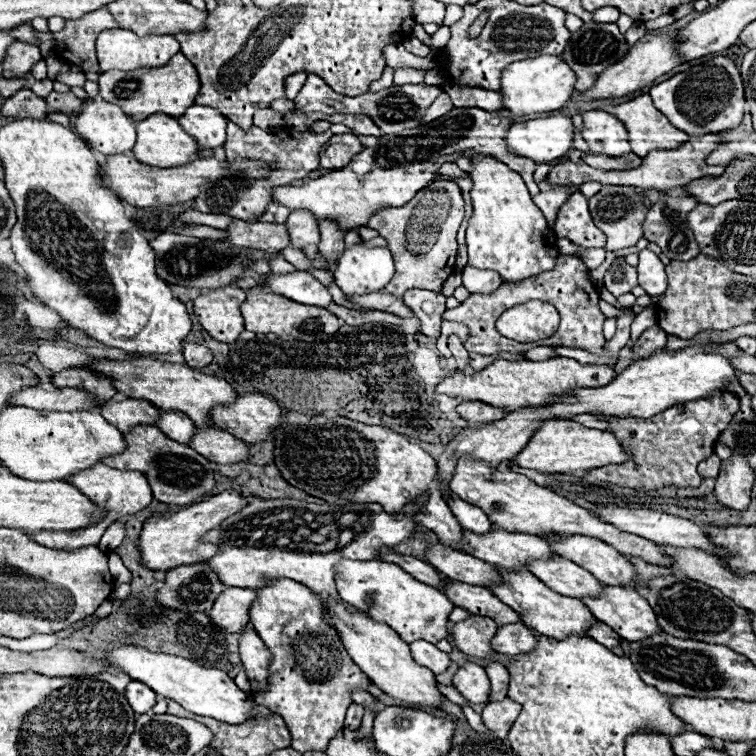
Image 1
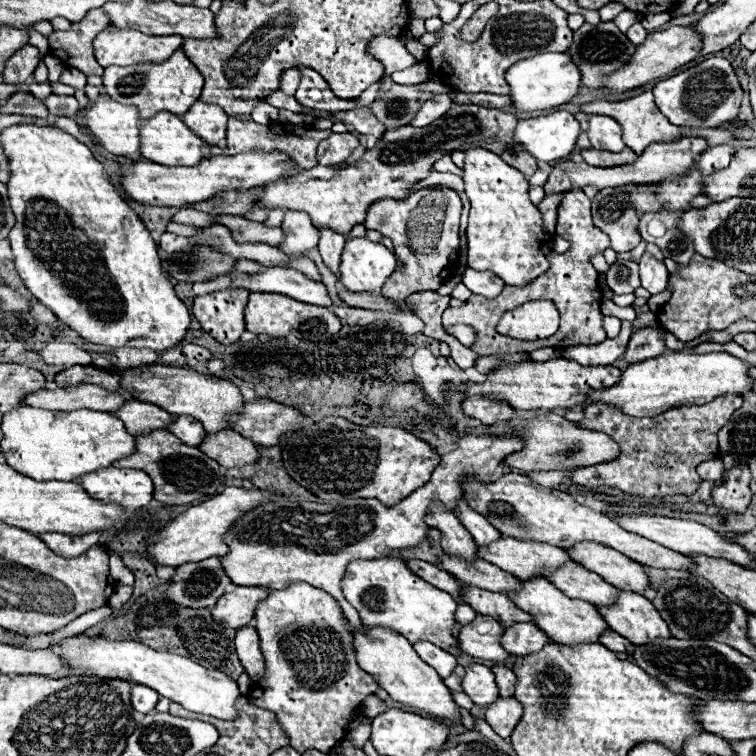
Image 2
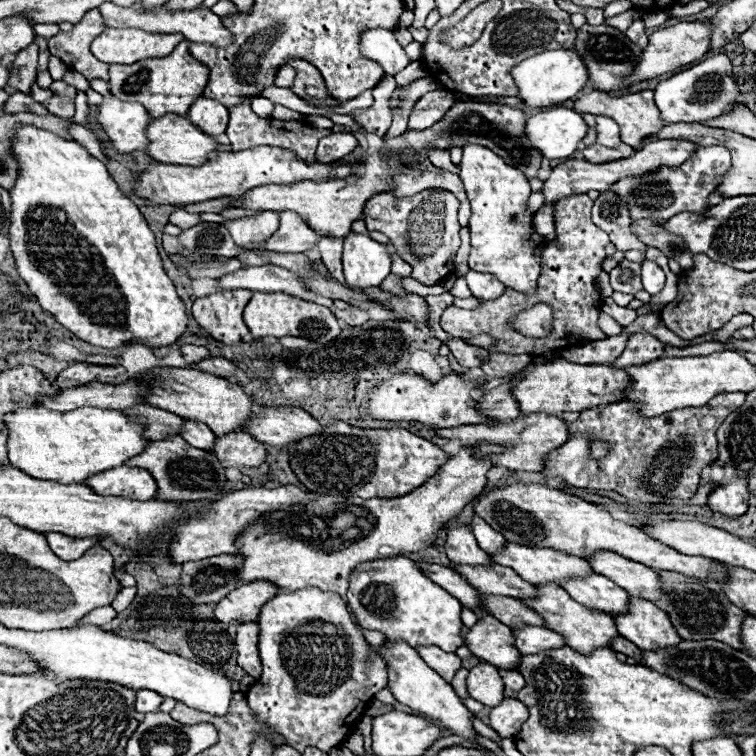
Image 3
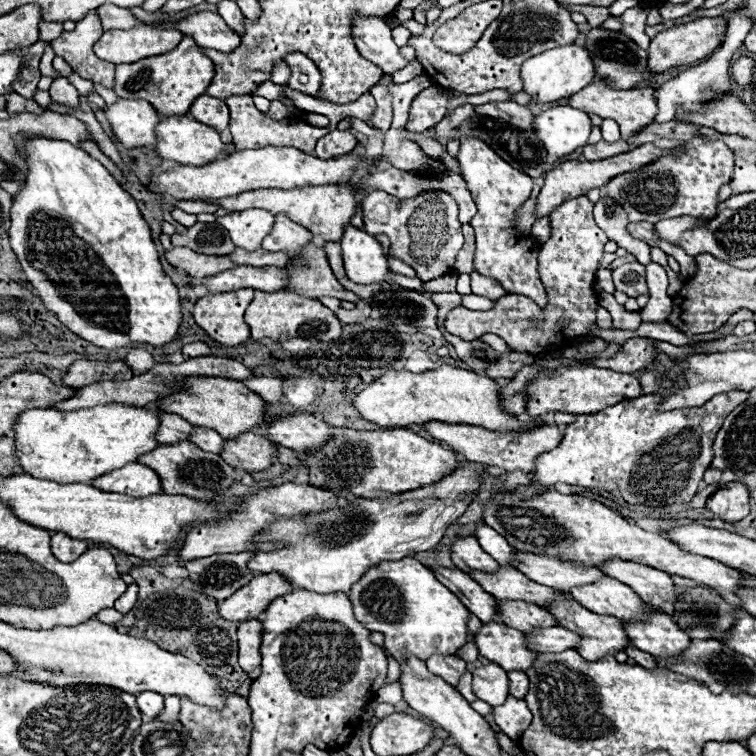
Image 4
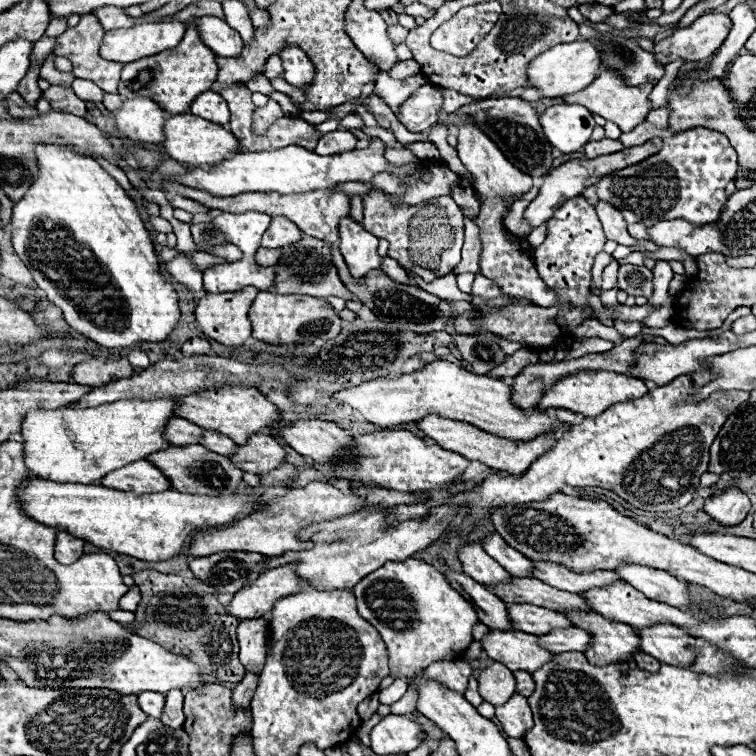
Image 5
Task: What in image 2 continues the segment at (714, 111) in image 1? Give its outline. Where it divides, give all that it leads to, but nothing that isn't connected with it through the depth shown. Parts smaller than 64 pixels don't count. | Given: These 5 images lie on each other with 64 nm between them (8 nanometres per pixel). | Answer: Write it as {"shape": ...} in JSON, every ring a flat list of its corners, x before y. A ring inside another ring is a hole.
{"shape":[[708,58,686,72,658,82,652,92,660,112,676,126,718,128,720,124,738,118,742,102,740,82,726,58]]}

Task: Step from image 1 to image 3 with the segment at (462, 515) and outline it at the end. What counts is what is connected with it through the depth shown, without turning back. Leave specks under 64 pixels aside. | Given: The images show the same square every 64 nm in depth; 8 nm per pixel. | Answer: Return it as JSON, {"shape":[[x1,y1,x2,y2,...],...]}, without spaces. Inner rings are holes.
{"shape":[[474,516,470,526,472,526,472,532,474,532,474,536,478,540,478,546,482,550,486,550,488,554,496,554,496,552,504,550,504,544,506,544,504,536,498,534,496,530,492,530,480,516]]}

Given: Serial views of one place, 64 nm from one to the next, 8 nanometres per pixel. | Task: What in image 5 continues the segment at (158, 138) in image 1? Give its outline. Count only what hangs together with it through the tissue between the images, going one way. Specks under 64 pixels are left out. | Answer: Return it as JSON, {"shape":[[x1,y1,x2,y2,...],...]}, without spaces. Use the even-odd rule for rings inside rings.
{"shape":[[190,112,176,114,176,116,168,118,166,126,164,126,164,132,166,132,164,150,170,158,174,158,178,162,186,162,186,164,194,164,194,166,220,164,220,162,232,158,236,152,240,152,240,142,230,130,226,130,220,124,206,122,204,118,194,116]]}

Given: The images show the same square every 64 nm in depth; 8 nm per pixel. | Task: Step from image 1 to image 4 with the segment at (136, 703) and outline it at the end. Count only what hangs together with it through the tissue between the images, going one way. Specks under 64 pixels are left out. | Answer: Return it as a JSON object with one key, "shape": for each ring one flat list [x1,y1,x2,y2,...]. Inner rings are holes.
{"shape":[[140,692,136,696,136,702,138,702,140,712,146,718,156,718,162,712,162,708,164,708,164,696,160,696,156,692]]}

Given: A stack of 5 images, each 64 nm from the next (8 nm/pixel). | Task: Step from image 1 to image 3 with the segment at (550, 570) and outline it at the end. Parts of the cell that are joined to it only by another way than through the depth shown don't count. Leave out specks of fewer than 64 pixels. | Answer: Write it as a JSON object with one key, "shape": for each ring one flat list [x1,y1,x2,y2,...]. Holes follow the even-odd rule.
{"shape":[[592,574,584,580,562,582,562,588,582,606,600,610,606,614,626,614,628,612,628,592,616,586,610,578]]}

